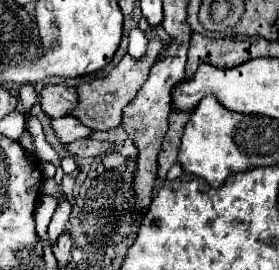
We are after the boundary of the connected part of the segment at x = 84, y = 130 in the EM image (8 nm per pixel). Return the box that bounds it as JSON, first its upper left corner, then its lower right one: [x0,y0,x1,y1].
[53,115,93,143]

